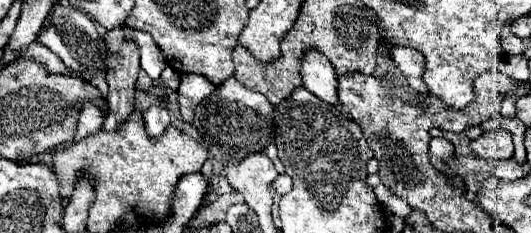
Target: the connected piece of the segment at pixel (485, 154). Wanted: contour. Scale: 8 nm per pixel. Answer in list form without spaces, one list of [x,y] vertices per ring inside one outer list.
[[[497,127],[485,131],[479,139],[473,139],[469,147],[481,159],[507,159],[513,155],[513,137],[509,131]]]

